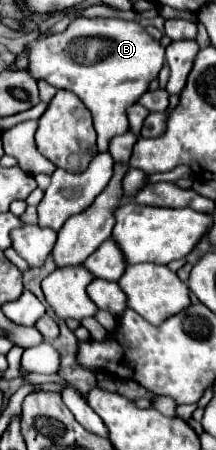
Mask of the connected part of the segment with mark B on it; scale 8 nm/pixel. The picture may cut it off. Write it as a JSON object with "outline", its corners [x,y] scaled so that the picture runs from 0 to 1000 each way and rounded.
{"outline":[[[389,38],[343,42],[306,69],[139,91],[111,104],[111,122],[130,131],[120,158],[167,180],[213,180],[241,193],[296,193],[315,202],[343,202],[426,247],[435,282],[454,296],[454,336],[500,336],[509,313],[537,300],[593,291],[602,278],[583,242],[639,229],[639,220],[685,202],[694,184],[731,171],[759,144],[759,104],[731,91],[713,91],[639,47],[574,42],[389,42]]]}

